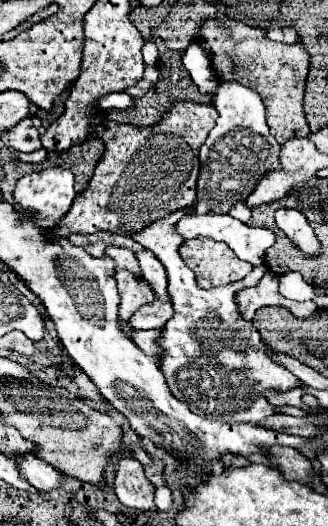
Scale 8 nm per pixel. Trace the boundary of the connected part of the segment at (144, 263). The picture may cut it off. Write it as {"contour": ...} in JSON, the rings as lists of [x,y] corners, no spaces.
{"contour":[[[140,250],[136,254],[138,258],[138,264],[140,264],[140,270],[142,270],[142,276],[150,282],[156,298],[160,300],[170,300],[168,292],[166,292],[166,286],[168,286],[168,280],[166,280],[166,270],[162,266],[162,262],[150,254],[150,250]]]}

